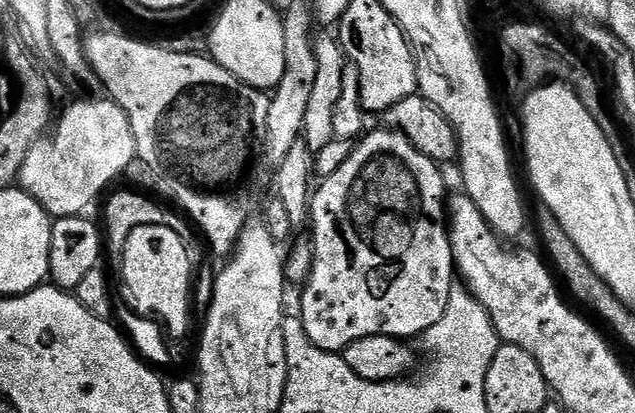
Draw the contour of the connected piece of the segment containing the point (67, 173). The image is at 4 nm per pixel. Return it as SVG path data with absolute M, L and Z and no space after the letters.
M104 100L104 102L75 102L63 115L59 118L59 123L54 123L53 132L48 133L46 136L39 139L38 142L33 144L33 148L29 152L29 156L25 156L25 164L21 164L21 172L17 179L18 185L28 193L29 196L35 198L40 204L47 210L52 219L57 218L74 218L87 212L87 209L94 204L99 198L99 193L106 188L110 182L115 182L131 165L136 165L137 155L135 152L135 137L133 136L133 128L129 124L127 114L123 109L117 105L117 103L110 100Z

